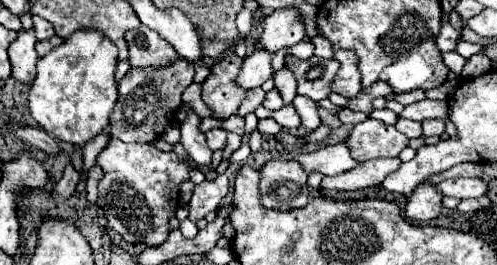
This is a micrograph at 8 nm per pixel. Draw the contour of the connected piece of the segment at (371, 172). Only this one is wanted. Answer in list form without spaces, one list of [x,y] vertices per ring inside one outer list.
[[[377,158],[361,162],[357,168],[337,174],[337,176],[325,176],[321,182],[321,188],[329,190],[361,190],[369,186],[379,186],[391,172],[395,172],[401,166],[399,158]]]

